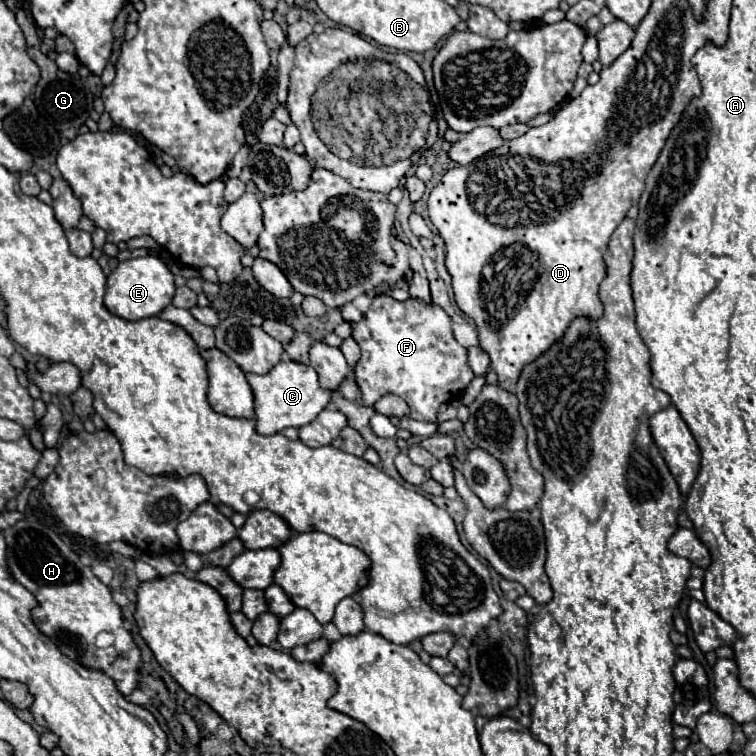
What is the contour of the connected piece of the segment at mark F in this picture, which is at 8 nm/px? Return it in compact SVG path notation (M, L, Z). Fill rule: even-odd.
M378 296L364 320L352 324L352 330L352 338L362 348L354 378L368 406L392 392L406 400L412 420L434 422L440 404L458 398L474 378L466 362L466 348L454 340L450 318L438 306L426 306L414 298L398 302L392 296Z

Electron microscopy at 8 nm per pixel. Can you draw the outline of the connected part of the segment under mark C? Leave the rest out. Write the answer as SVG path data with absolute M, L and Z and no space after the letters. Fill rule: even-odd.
M282 360L268 374L246 374L256 398L256 430L260 434L276 434L284 428L300 428L310 424L332 400L332 392L324 390L312 366Z

